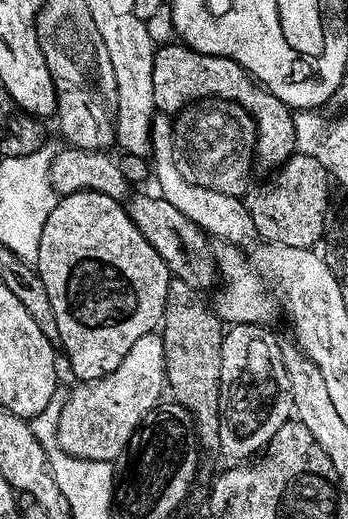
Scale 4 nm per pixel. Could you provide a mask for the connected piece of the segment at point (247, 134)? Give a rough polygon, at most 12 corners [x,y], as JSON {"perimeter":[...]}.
{"perimeter":[[207,98],[173,121],[193,179],[239,198],[251,191],[258,123]]}

